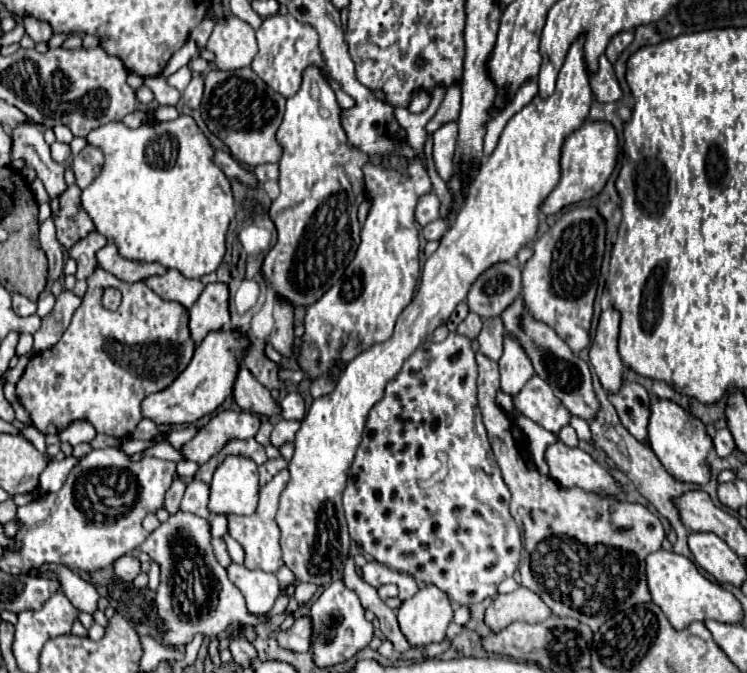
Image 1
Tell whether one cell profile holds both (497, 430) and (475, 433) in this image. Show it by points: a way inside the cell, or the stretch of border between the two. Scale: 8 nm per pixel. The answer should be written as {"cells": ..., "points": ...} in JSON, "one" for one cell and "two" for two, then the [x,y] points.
{"cells":"two","points":[[478,378],[477,400],[479,414],[481,414],[482,421],[486,426],[491,450],[498,462],[499,470],[501,470],[504,483],[506,484]]}

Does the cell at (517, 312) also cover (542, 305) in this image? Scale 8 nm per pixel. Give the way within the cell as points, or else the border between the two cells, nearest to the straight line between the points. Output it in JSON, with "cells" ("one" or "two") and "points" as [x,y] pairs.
{"cells":"two","points":[[521,294],[530,313],[538,321],[543,321],[546,325],[552,327],[558,334],[558,337],[565,341],[574,353],[578,354]]}

